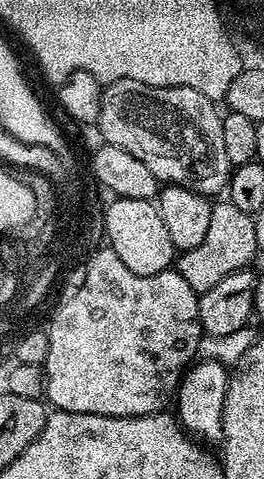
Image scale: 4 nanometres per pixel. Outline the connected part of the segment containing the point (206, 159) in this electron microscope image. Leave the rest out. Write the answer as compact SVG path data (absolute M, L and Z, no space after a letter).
M119 79L116 83L106 84L97 130L103 134L103 143L112 143L114 147L133 153L137 161L142 161L157 177L160 184L187 187L198 195L215 197L215 194L226 192L231 182L232 165L225 154L225 136L221 134L223 115L209 97L197 93L197 89L188 87L158 87L145 85L141 81Z

